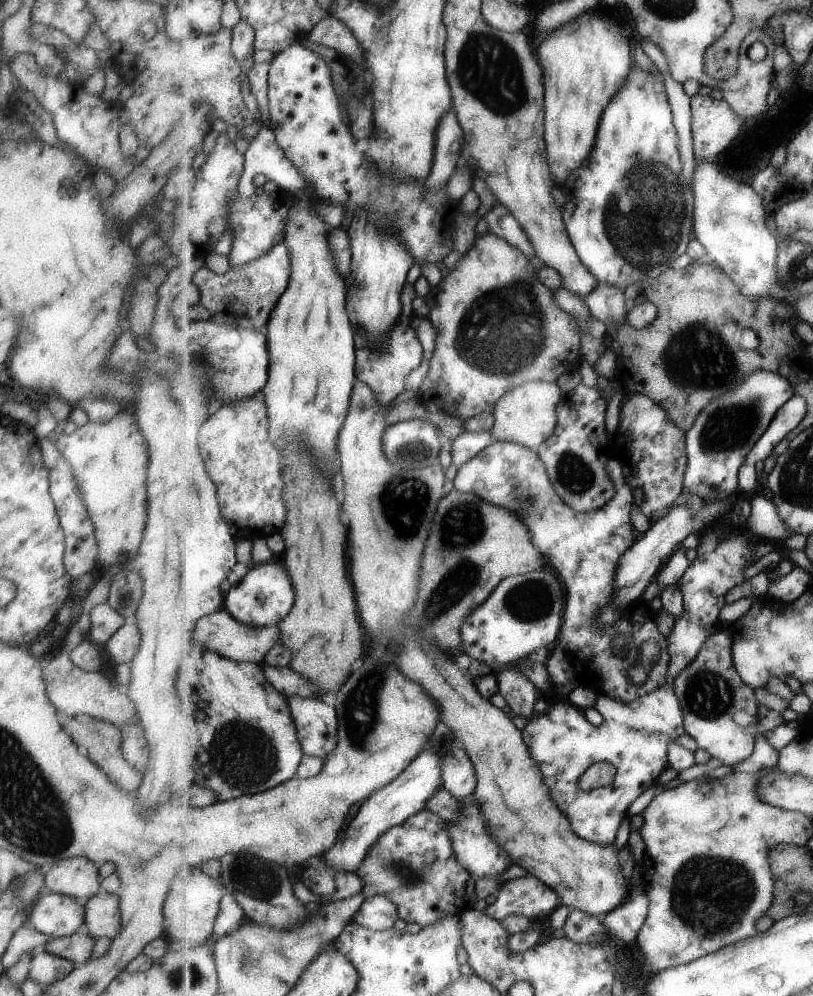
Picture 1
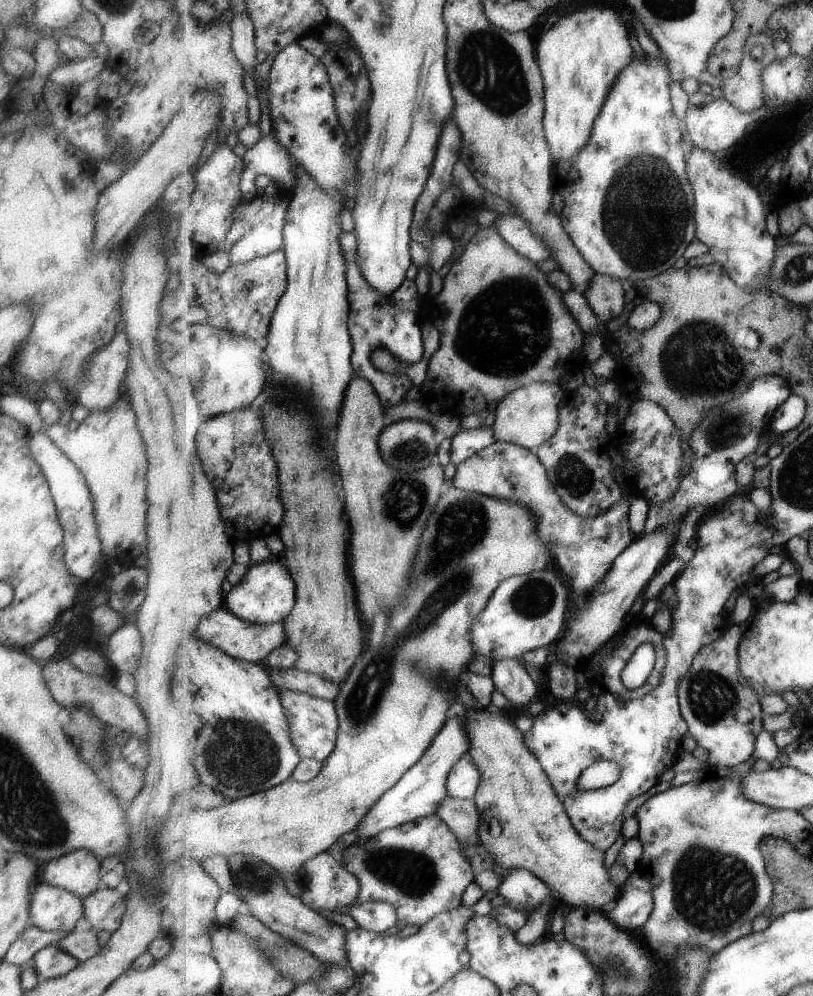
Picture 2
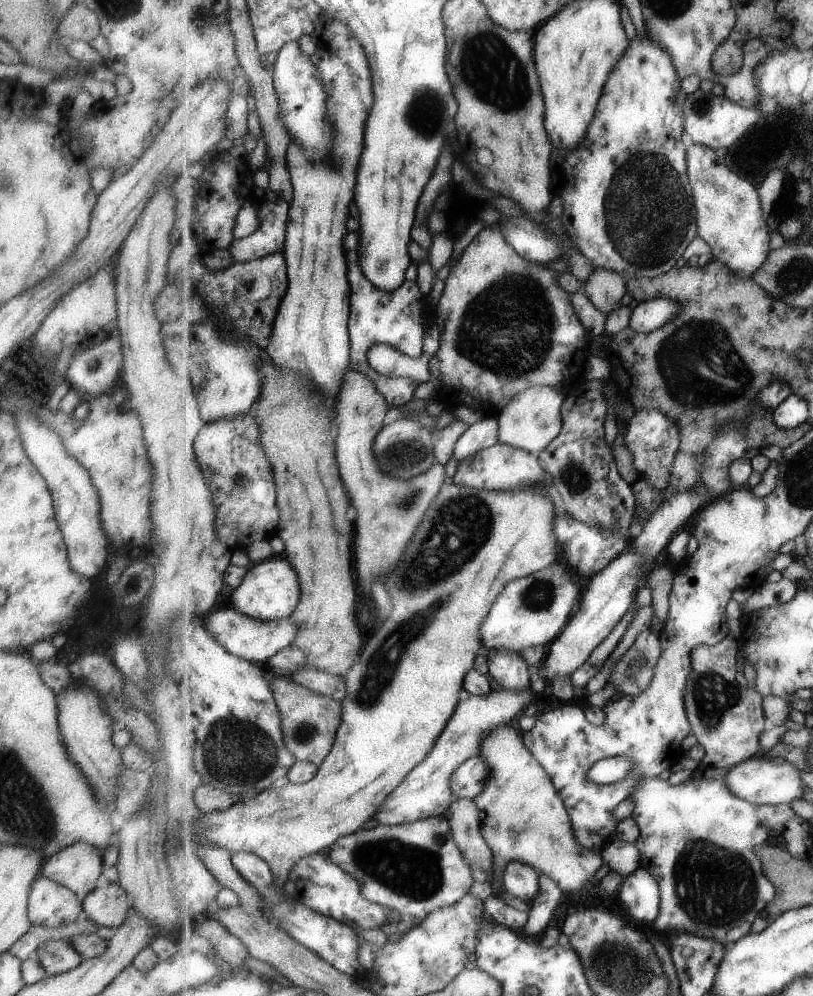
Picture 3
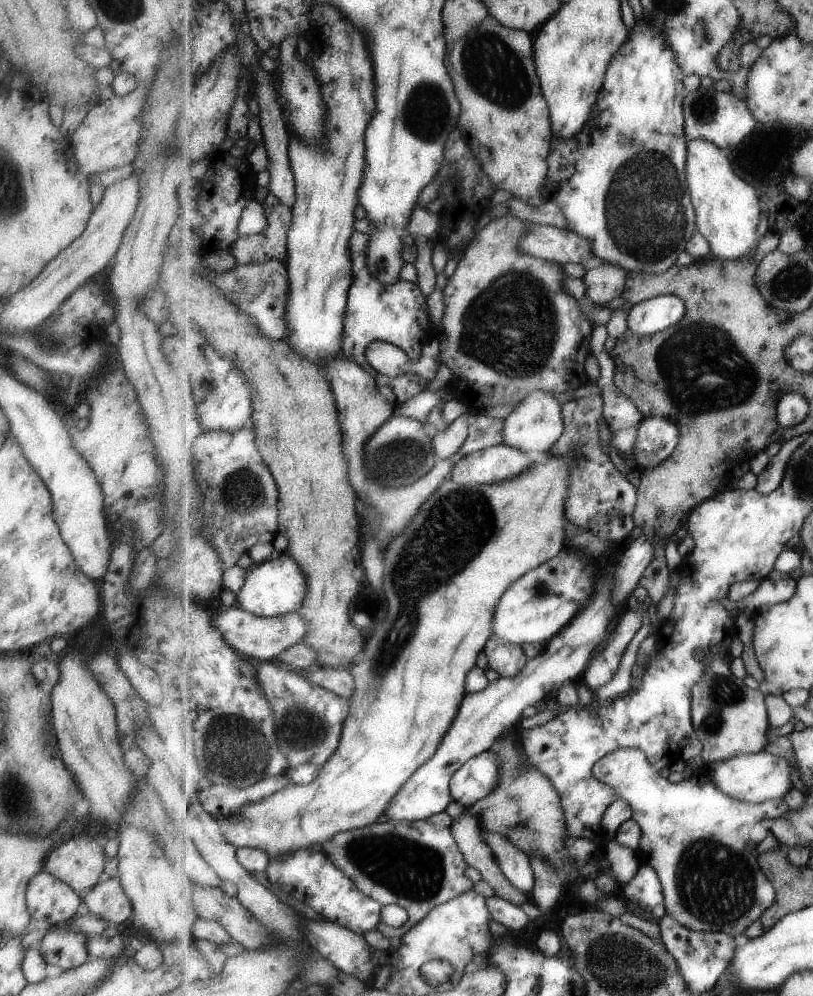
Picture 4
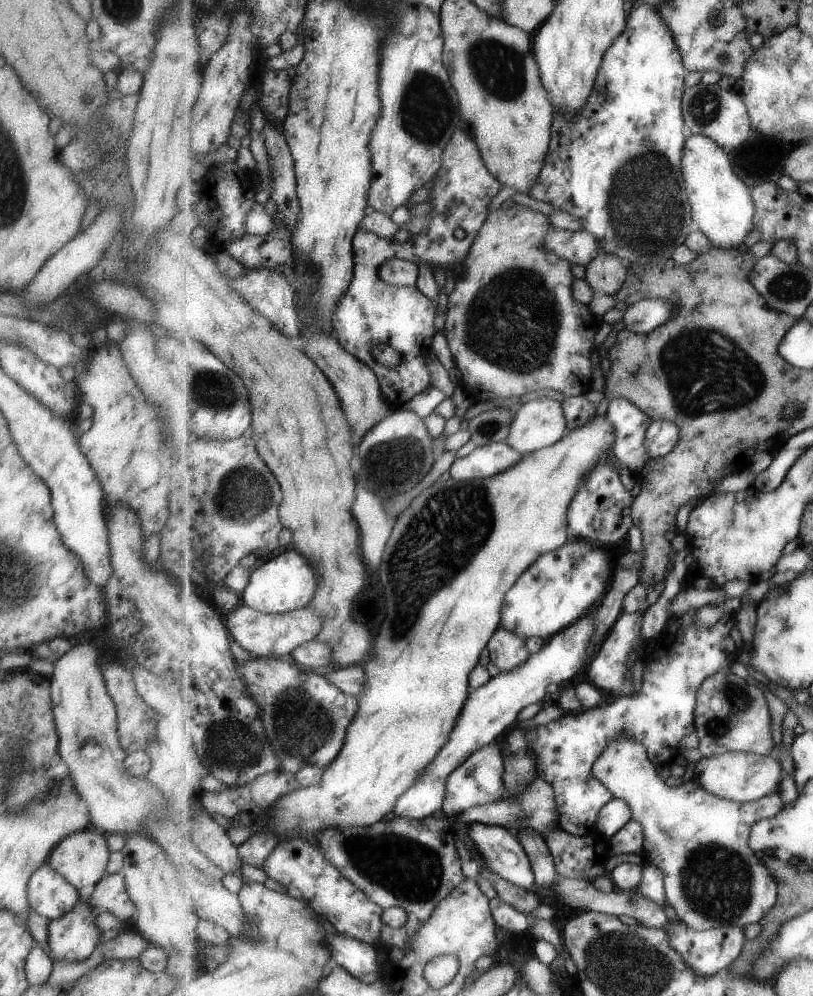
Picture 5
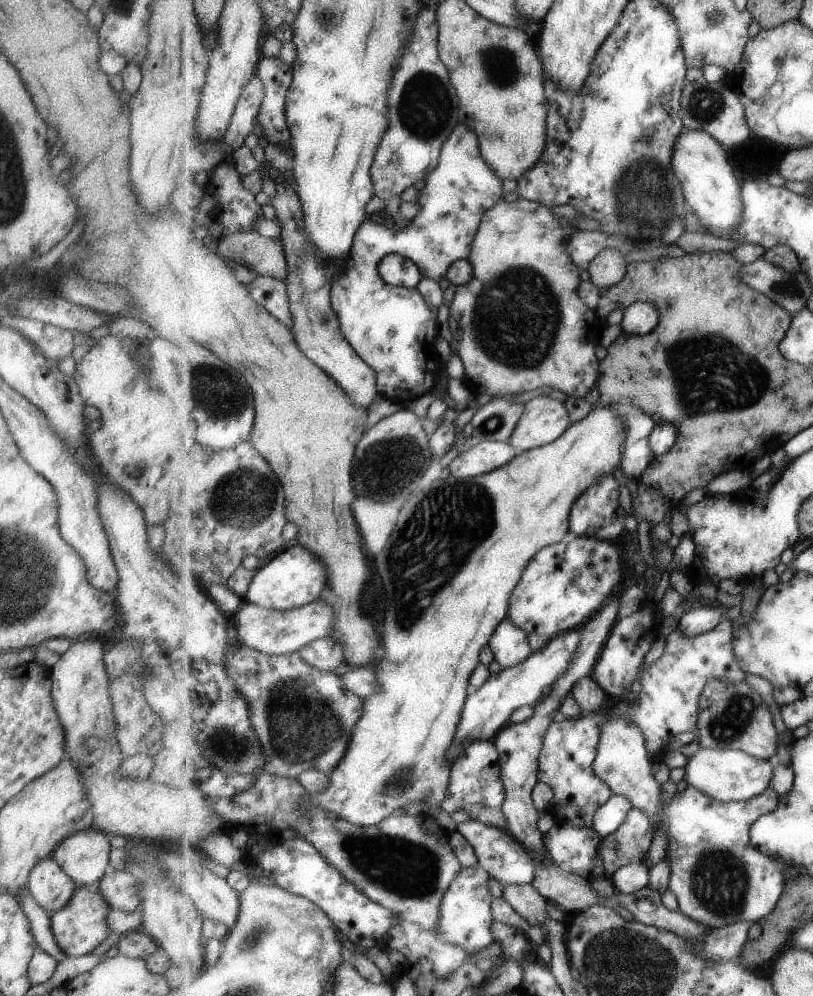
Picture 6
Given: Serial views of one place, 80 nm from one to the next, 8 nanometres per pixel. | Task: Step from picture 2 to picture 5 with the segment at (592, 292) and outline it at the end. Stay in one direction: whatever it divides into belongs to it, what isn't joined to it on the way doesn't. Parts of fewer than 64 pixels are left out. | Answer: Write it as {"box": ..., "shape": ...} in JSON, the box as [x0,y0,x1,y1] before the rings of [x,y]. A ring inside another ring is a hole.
{"box":[585,252,628,296],"shape":[[[602,252],[587,266],[585,278],[595,294],[600,292],[611,296],[624,286],[628,278],[628,266],[619,255]]]}

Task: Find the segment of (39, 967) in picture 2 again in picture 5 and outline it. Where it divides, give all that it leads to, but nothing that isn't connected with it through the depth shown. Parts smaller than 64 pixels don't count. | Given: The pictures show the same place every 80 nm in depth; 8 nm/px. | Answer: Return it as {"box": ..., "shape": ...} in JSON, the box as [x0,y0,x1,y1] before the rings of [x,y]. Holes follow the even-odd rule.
{"box":[47,892,100,962],"shape":[[[81,892],[74,908],[48,922],[47,941],[51,960],[70,962],[88,958],[99,944],[100,931],[96,928],[96,914],[90,904],[89,896],[86,892]]]}

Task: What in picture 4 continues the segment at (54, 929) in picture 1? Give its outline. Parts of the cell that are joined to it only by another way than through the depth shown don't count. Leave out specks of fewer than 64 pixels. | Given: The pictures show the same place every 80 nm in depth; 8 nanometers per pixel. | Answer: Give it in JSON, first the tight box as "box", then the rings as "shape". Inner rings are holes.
{"box":[25,869,81,926],"shape":[[[43,869],[29,879],[25,900],[31,918],[43,925],[55,926],[70,920],[81,895]]]}

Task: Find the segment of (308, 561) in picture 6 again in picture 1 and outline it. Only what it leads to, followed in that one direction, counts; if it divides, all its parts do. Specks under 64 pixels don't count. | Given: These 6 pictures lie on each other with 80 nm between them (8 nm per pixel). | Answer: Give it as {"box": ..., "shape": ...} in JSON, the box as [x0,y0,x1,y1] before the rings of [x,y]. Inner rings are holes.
{"box":[224,559,296,627],"shape":[[[282,559],[254,564],[245,578],[239,584],[232,585],[224,597],[225,610],[242,623],[256,627],[278,625],[287,618],[295,603],[296,589]]]}

